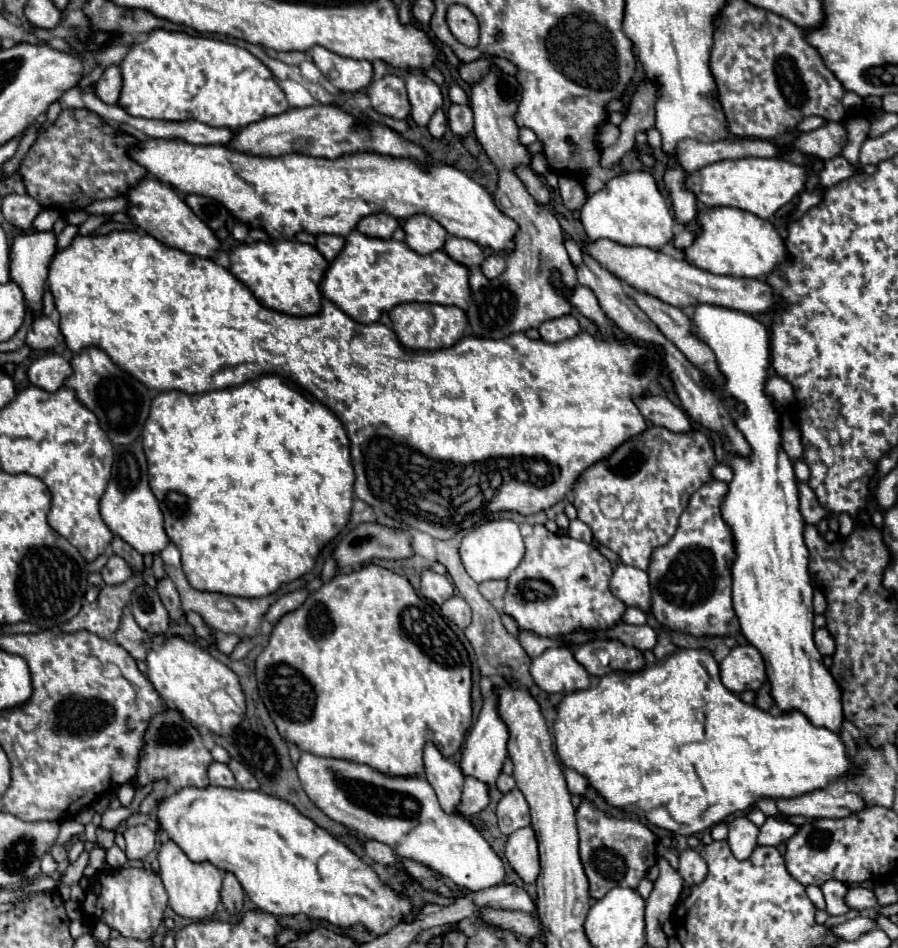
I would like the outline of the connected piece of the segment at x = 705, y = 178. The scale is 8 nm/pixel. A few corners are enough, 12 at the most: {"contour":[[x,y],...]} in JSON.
{"contour":[[780,158],[714,162],[688,176],[698,202],[774,216],[806,190]]}

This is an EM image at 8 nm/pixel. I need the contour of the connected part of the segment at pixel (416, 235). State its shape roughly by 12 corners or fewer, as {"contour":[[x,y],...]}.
{"contour":[[434,218],[404,222],[406,244],[420,254],[442,250],[448,232]]}

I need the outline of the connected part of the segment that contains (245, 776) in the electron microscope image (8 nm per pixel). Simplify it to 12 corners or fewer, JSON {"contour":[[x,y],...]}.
{"contour":[[230,760],[236,782],[244,790],[258,790],[258,780],[240,762]]}

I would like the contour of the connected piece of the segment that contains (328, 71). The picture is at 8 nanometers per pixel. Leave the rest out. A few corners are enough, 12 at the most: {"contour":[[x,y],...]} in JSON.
{"contour":[[322,46],[310,54],[324,78],[342,92],[372,82],[368,60],[344,58]]}

